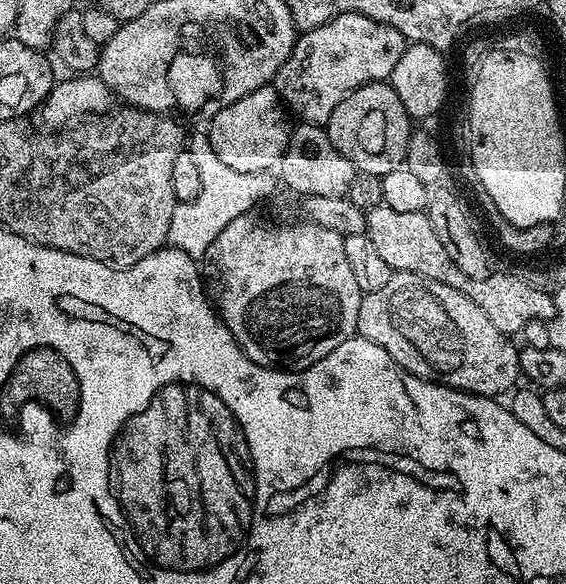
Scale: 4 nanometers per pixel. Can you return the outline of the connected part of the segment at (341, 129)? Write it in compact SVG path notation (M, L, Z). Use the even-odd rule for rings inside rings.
M382 81L350 92L350 96L334 108L326 133L336 151L352 161L359 173L383 176L401 169L413 129L413 119L409 118L402 100L398 100L398 92L394 92L387 81Z

